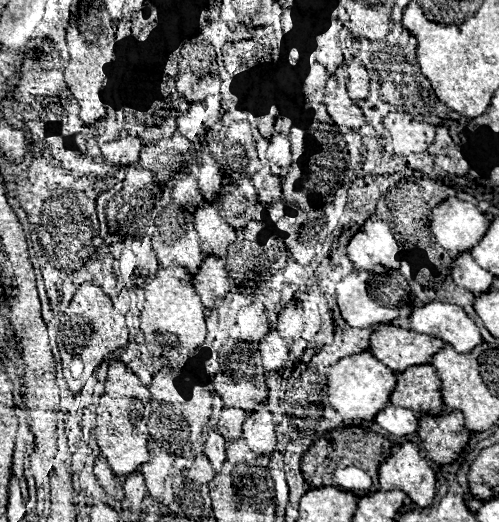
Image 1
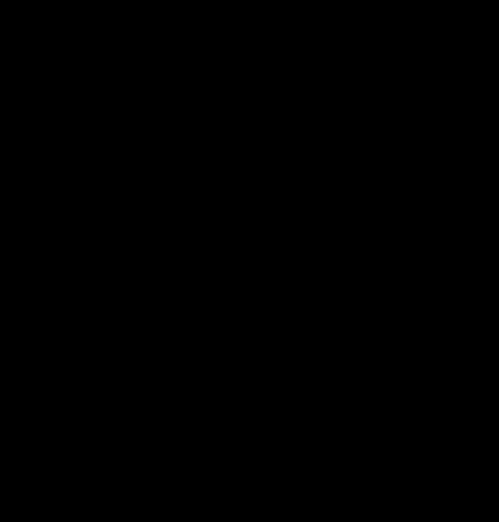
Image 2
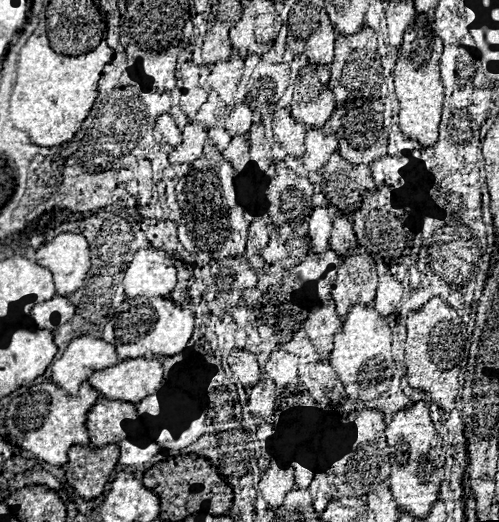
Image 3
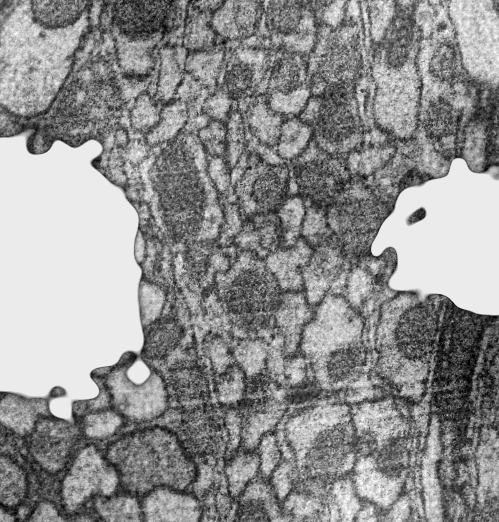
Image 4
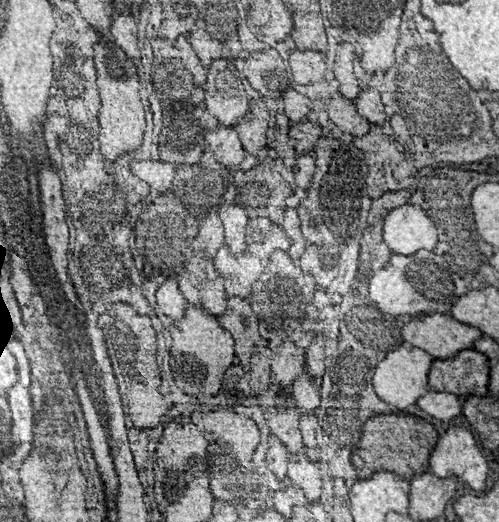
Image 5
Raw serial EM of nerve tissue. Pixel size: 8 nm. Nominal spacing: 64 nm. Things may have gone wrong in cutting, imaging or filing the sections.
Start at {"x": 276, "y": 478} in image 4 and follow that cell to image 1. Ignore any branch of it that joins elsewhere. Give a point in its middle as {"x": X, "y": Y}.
{"x": 215, "y": 450}

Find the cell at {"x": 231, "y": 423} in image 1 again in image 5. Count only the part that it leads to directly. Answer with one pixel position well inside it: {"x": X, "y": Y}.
{"x": 277, "y": 457}

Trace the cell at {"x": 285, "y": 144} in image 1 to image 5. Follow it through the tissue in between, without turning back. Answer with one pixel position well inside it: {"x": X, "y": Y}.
{"x": 305, "y": 169}

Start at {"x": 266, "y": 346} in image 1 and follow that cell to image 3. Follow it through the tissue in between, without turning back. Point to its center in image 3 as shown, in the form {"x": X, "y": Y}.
{"x": 261, "y": 399}

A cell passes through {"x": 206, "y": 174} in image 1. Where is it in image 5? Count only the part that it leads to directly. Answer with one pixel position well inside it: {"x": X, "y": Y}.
{"x": 234, "y": 219}

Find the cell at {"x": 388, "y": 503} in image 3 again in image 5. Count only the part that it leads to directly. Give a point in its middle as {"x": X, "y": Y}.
{"x": 226, "y": 517}

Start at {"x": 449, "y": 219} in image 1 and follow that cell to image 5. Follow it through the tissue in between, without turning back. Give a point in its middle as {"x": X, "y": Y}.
{"x": 493, "y": 203}

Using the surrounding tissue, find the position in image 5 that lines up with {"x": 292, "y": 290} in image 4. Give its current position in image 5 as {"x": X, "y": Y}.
{"x": 237, "y": 290}

